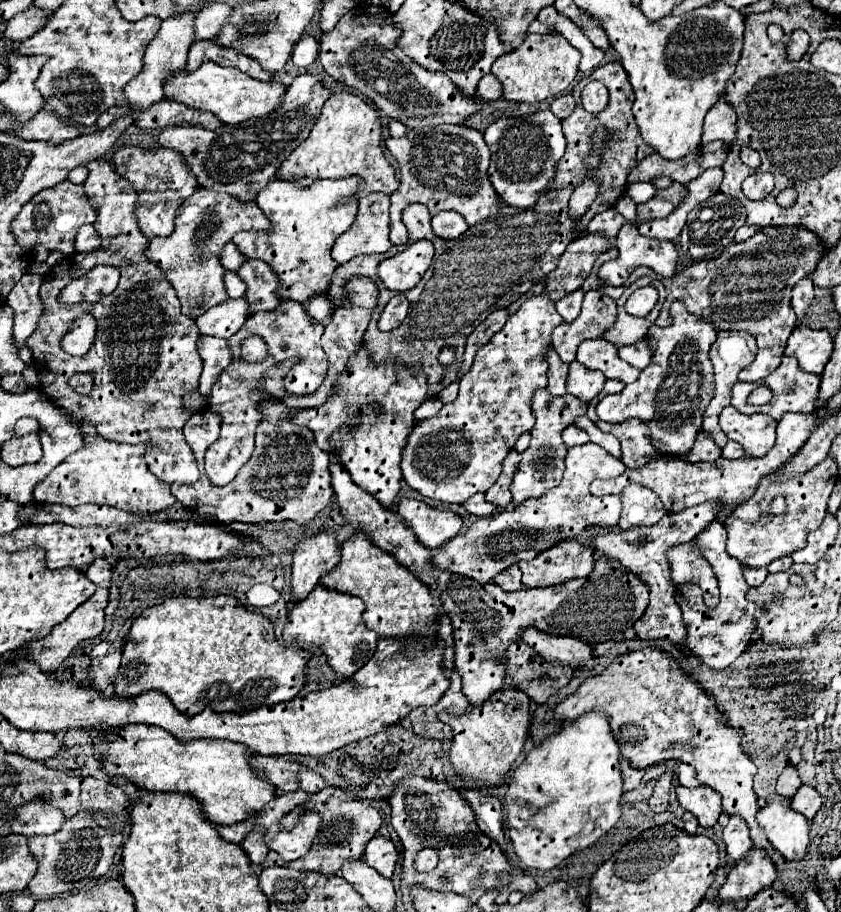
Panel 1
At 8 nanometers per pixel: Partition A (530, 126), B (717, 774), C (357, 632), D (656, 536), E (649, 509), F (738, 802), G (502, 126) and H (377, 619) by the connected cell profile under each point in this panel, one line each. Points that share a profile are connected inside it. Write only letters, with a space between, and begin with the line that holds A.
A G
B F
C
D
E
H

